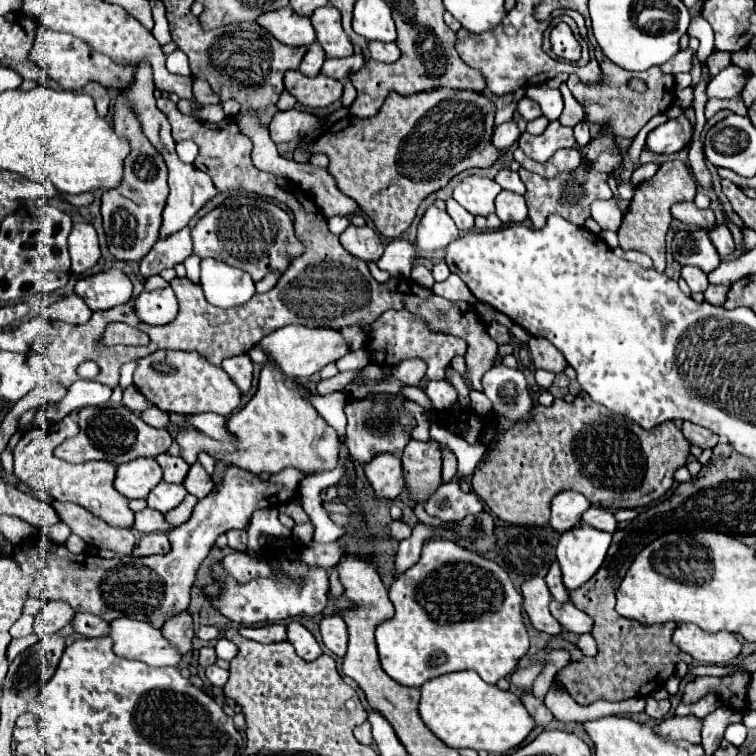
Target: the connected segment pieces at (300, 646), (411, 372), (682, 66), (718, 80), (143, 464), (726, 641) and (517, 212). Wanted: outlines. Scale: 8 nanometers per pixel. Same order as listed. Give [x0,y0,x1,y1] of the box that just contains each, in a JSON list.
[[288,622,322,660],[392,358,426,386],[660,50,692,74],[708,64,748,98],[114,458,162,498],[672,624,742,664],[496,190,528,224]]

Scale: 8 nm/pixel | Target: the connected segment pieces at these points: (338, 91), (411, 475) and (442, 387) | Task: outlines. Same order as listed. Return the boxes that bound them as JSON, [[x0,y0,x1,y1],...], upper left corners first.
[[284,70,344,108],[402,442,442,504],[424,380,458,410]]

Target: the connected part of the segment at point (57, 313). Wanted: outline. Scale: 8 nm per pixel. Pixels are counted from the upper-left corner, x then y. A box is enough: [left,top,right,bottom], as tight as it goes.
[44,294,92,324]

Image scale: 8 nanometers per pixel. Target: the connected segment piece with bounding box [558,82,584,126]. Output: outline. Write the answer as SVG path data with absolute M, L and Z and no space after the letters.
M562 82L560 92L562 92L562 96L564 96L564 112L562 112L562 116L560 116L558 120L560 120L564 126L576 126L578 122L582 122L582 120L584 120L582 106L580 106L580 104L576 104L576 100L574 100L574 96L570 94L570 90L568 90L568 84L566 84L566 82Z

